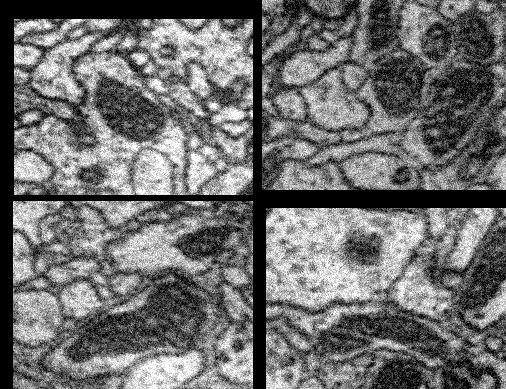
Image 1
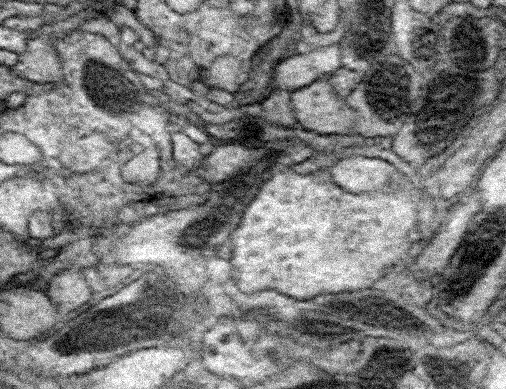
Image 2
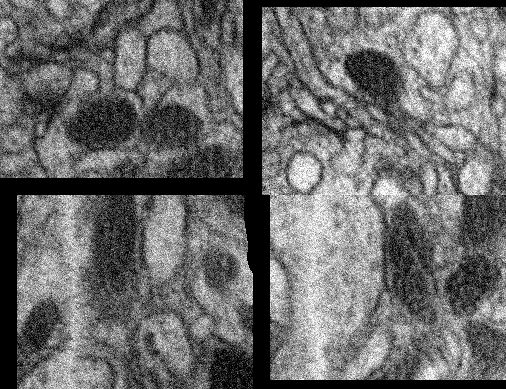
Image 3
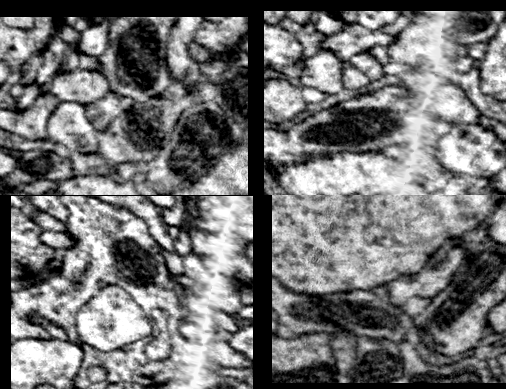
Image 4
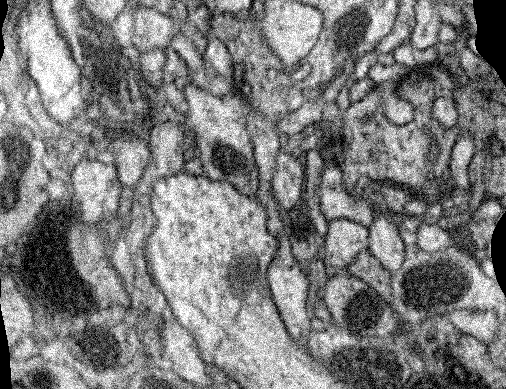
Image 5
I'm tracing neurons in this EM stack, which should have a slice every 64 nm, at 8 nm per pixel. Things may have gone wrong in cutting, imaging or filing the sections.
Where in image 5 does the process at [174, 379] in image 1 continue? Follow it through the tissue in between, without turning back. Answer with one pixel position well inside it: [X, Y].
[49, 63]

